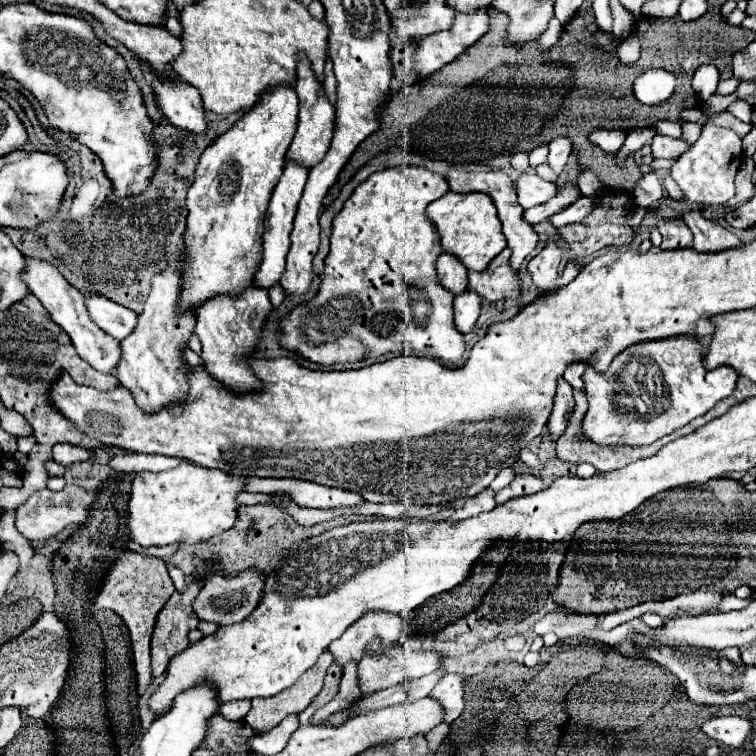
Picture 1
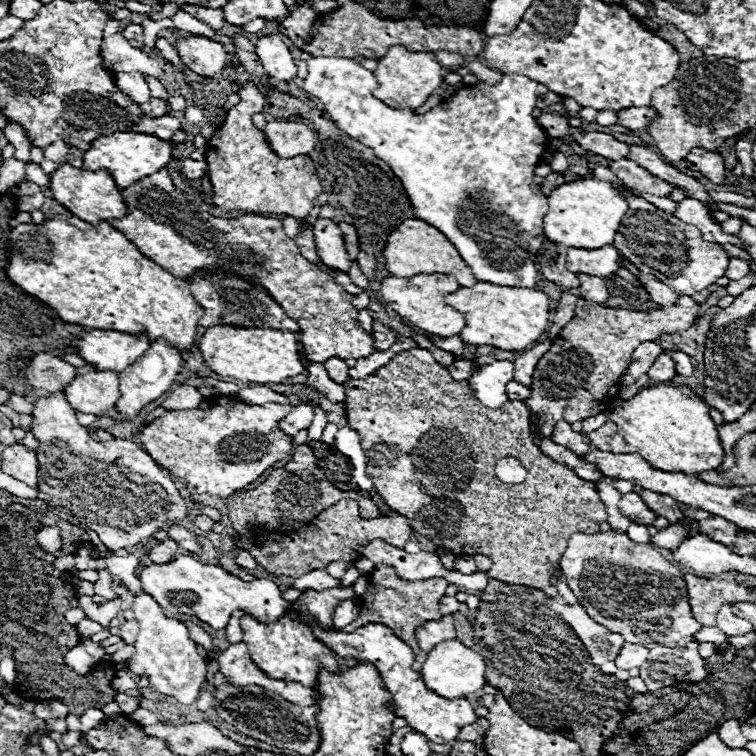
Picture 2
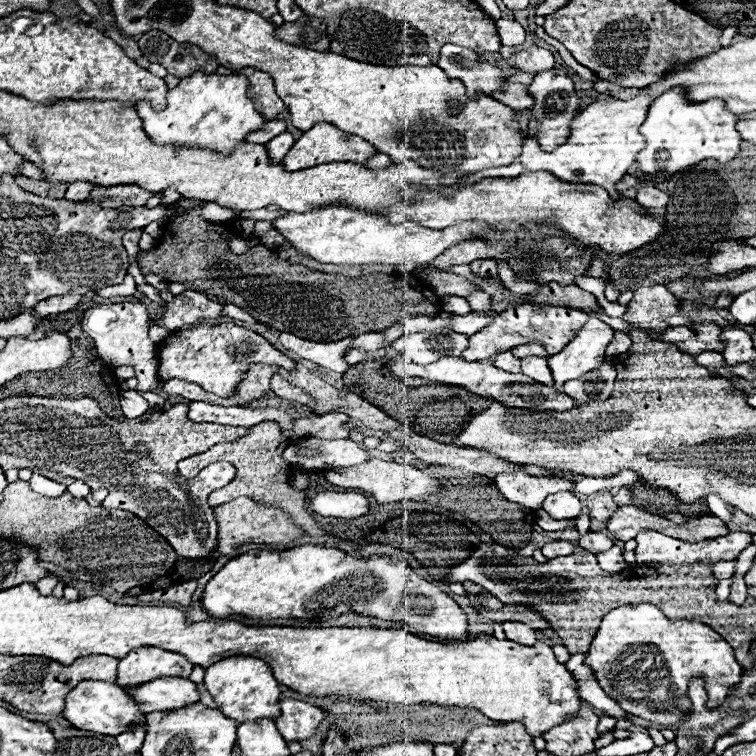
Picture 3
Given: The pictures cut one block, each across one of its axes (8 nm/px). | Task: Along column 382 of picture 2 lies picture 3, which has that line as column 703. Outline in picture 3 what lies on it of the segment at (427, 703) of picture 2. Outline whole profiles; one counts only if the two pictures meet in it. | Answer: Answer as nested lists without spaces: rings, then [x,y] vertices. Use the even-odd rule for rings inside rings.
[[[654,604],[610,610],[592,640],[584,664],[594,670],[602,690],[626,712],[666,728],[688,718],[688,686],[692,678],[704,680],[710,710],[722,706],[730,688],[742,680],[734,650],[720,634],[700,622],[670,622]]]

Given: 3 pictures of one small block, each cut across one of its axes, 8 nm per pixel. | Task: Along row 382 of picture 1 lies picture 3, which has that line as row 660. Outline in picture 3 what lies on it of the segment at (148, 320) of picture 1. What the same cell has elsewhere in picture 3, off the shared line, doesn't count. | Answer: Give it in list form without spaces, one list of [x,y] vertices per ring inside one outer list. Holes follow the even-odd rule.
[[[138,648],[118,664],[118,684],[138,686],[162,676],[190,676],[194,664],[182,654],[162,648]]]

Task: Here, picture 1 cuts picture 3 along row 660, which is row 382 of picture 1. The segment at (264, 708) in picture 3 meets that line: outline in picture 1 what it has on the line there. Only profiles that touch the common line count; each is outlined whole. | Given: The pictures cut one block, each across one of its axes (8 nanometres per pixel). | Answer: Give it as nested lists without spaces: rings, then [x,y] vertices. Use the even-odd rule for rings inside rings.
[[[248,288],[240,296],[216,296],[198,310],[196,314],[196,334],[202,342],[202,364],[204,370],[220,382],[232,394],[252,394],[264,390],[262,382],[252,372],[246,356],[252,354],[262,338],[262,326],[272,312],[272,304],[268,300],[268,290]]]

